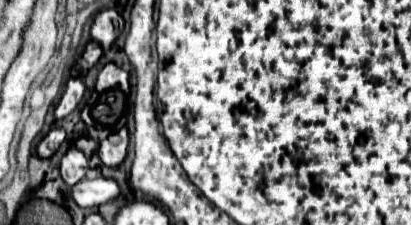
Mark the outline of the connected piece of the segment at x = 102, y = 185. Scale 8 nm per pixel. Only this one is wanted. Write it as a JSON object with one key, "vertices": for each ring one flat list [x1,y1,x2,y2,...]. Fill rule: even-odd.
{"vertices":[[83,178,73,186,73,200,81,208,95,208,107,202,113,202,121,194,119,184,113,178]]}

